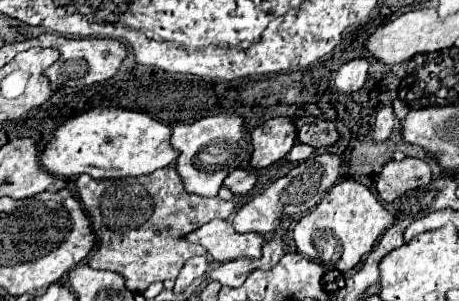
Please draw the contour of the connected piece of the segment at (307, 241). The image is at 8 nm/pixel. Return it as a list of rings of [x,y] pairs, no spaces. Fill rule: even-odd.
[[[342,180],[324,196],[324,200],[306,216],[302,216],[292,232],[298,252],[314,262],[320,262],[328,270],[336,268],[348,272],[364,254],[368,254],[374,242],[394,224],[394,216],[376,200],[376,196],[356,180]]]

